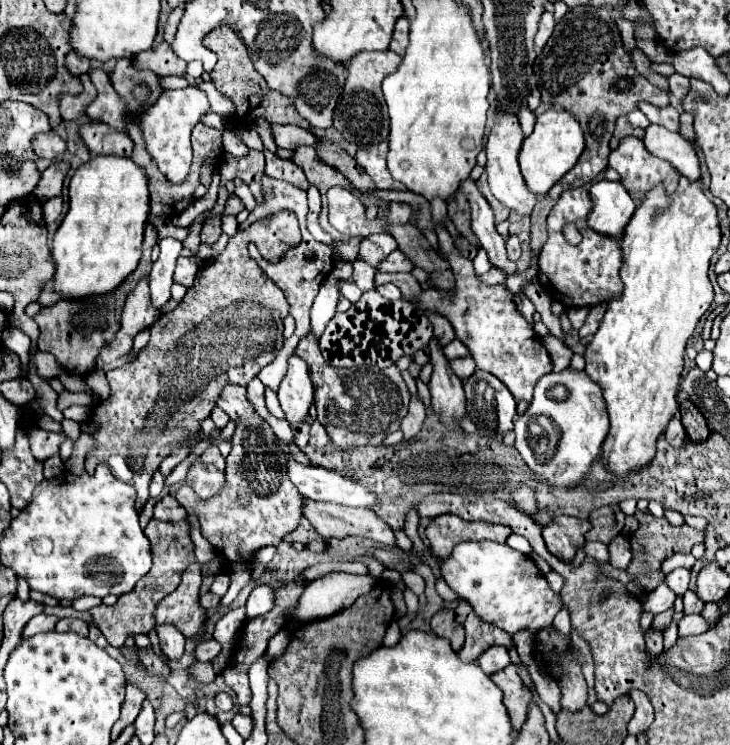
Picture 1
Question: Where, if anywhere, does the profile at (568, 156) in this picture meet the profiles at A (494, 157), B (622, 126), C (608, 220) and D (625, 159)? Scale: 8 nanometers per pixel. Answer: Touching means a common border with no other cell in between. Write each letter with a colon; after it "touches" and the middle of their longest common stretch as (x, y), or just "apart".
A: touches (522, 173)
B: apart
C: apart
D: apart

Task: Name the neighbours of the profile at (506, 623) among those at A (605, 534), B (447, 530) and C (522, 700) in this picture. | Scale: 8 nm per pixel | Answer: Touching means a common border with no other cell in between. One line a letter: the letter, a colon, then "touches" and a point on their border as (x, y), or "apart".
A: apart
B: touches (467, 541)
C: apart

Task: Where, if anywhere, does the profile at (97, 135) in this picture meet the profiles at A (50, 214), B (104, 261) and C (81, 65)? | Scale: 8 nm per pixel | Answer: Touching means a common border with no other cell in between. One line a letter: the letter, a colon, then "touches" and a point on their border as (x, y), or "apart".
A: apart
B: touches (111, 154)
C: apart

